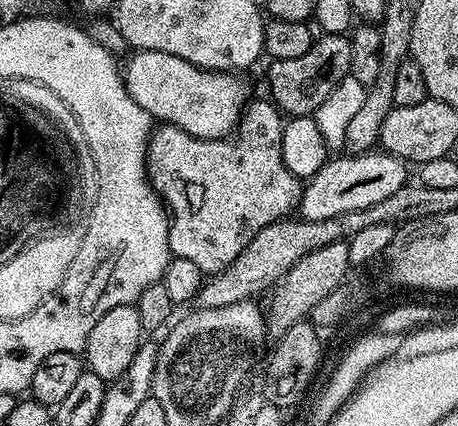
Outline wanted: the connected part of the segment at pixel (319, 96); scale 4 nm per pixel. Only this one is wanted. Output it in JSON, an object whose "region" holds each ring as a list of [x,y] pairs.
{"region":[[[323,33],[313,41],[305,55],[291,60],[269,61],[267,97],[272,105],[289,117],[313,115],[337,84],[349,75],[354,49],[349,40],[347,35]]]}

